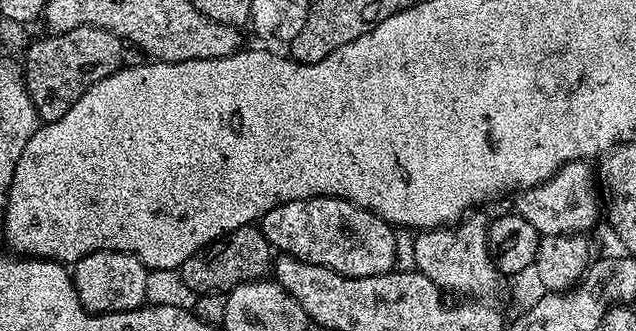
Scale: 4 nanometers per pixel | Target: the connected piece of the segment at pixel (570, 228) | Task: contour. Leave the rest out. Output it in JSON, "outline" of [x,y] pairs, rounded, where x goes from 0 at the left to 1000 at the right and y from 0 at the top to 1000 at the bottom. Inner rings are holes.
{"outline":[[[904,480],[901,492],[884,498],[858,547],[838,565],[825,565],[810,592],[810,647],[827,656],[833,680],[851,716],[858,710],[910,710],[929,701],[937,659],[945,659],[947,613],[937,604],[940,541],[929,489]]]}

